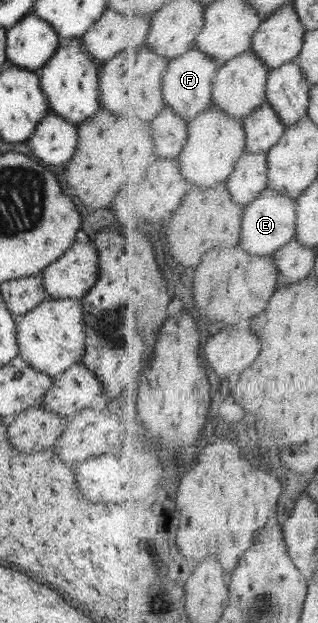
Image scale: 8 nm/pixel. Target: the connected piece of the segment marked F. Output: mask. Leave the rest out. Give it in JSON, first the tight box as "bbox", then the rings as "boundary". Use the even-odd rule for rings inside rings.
{"bbox":[164,46,221,122],"boundary":[[[194,46],[184,55],[178,56],[169,63],[168,71],[164,76],[164,99],[169,107],[173,107],[187,122],[191,122],[203,114],[214,104],[213,83],[221,64],[210,54]]]}

